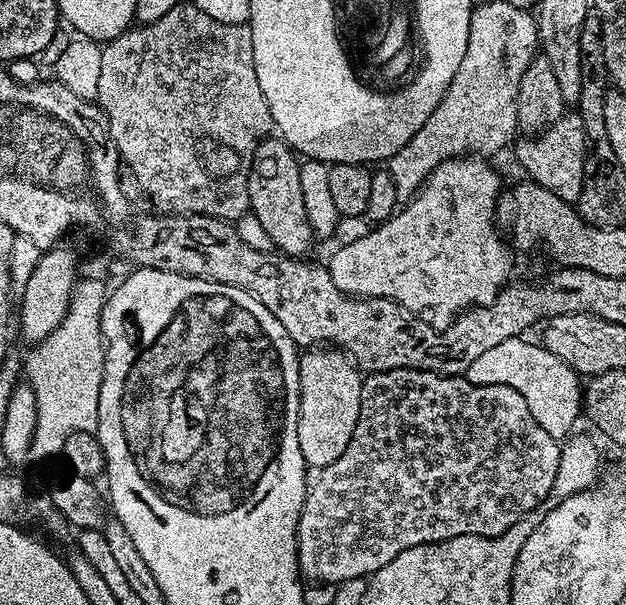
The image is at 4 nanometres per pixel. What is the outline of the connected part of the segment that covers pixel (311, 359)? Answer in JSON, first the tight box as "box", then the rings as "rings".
{"box":[297,346,363,470],"rings":[[[316,346],[300,355],[297,442],[301,446],[303,461],[312,469],[322,470],[333,462],[337,462],[337,458],[341,458],[345,446],[349,446],[349,438],[353,434],[355,423],[359,417],[362,385],[363,380],[360,373],[353,367],[352,361],[338,350],[332,350],[327,346]]]}

